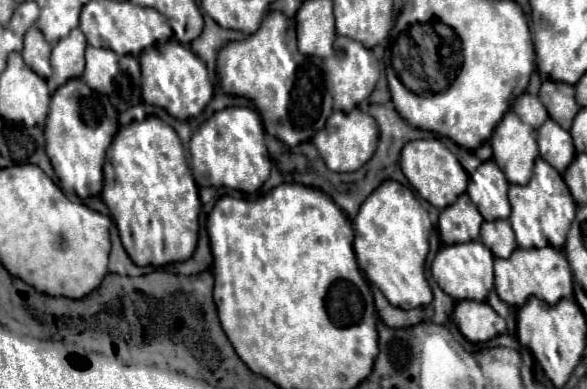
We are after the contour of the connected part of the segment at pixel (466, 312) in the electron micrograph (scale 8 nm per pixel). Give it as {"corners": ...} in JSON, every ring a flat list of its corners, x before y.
{"corners":[[458,301,454,309,454,323,468,341,488,341,506,331,506,321,488,305,480,301]]}

